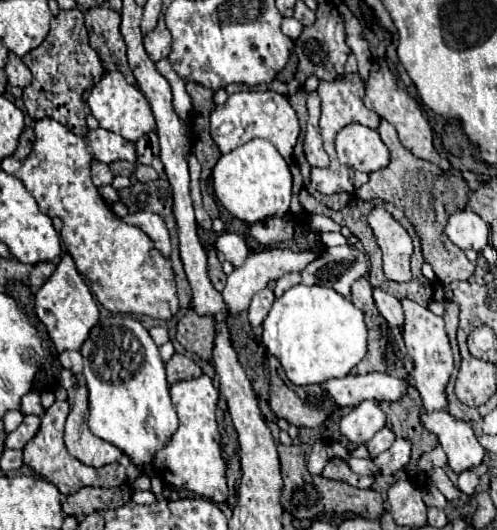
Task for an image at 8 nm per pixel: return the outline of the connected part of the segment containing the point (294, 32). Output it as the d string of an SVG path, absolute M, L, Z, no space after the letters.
M289 17L289 19L283 19L283 25L281 25L281 29L283 29L283 33L287 35L293 41L299 38L303 30L303 25L295 19L295 17Z

